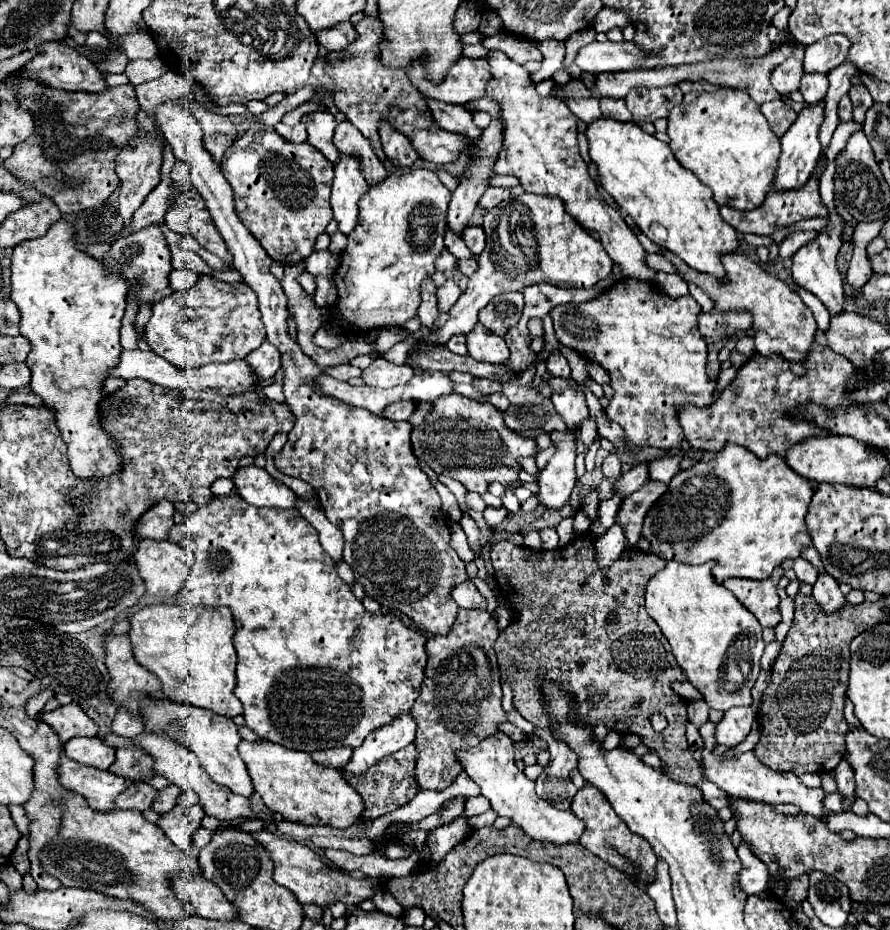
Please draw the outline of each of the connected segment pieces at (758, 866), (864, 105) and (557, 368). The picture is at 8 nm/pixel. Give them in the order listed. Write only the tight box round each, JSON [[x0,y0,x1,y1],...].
[[738,841,768,895],[848,85,872,121],[546,353,570,379]]

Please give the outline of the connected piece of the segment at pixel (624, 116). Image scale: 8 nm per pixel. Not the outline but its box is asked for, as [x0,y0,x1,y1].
[600,99,630,121]

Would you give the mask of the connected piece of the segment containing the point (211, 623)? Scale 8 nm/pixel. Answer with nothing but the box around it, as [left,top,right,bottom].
[128,603,242,717]

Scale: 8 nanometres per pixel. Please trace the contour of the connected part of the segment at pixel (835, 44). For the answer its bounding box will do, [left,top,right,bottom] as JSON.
[804,33,850,73]

